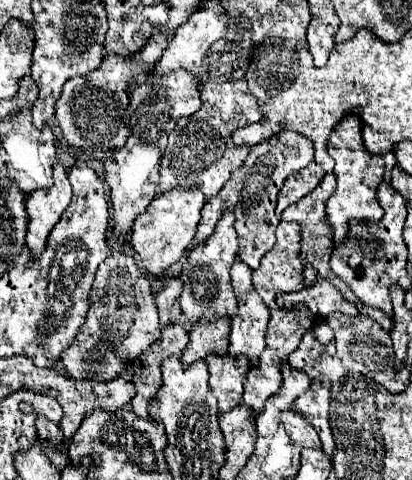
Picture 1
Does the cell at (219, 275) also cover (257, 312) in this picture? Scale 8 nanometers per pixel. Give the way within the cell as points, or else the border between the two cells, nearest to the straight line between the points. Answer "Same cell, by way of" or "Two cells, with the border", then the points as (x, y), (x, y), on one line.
Two cells, with the border (232, 319), (233, 316), (235, 316), (235, 314), (237, 313), (238, 302), (231, 284), (230, 271), (231, 266), (233, 266), (235, 260), (238, 257)

